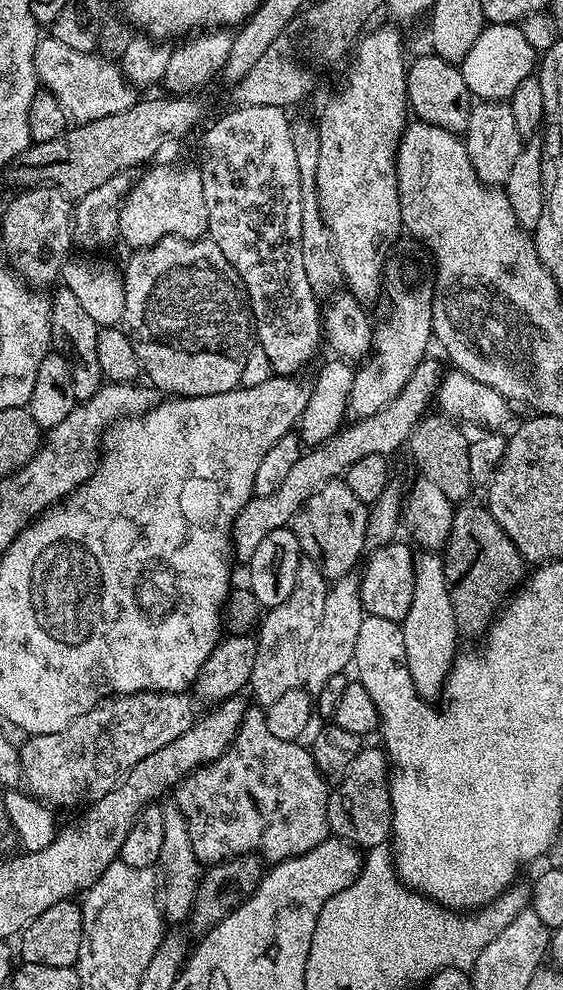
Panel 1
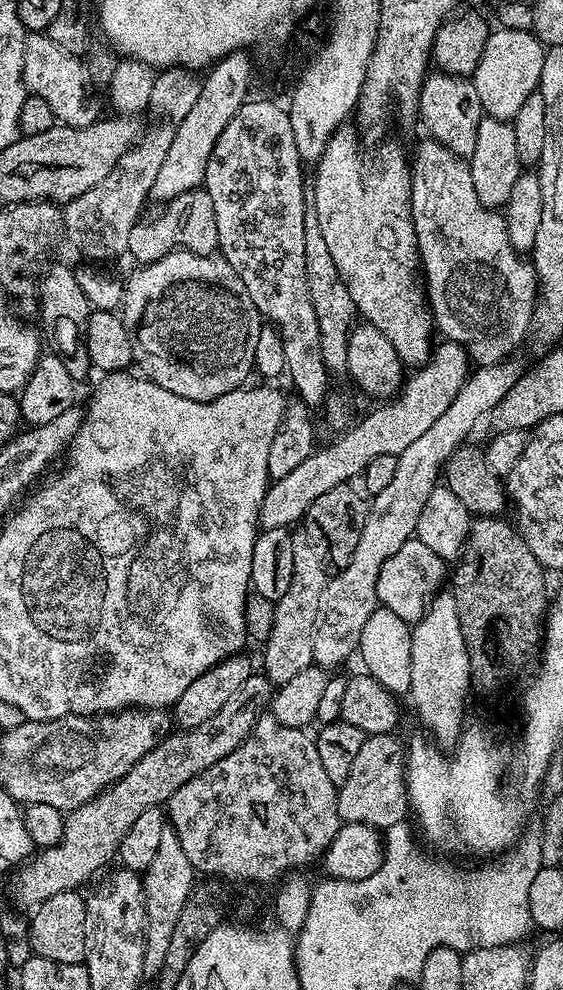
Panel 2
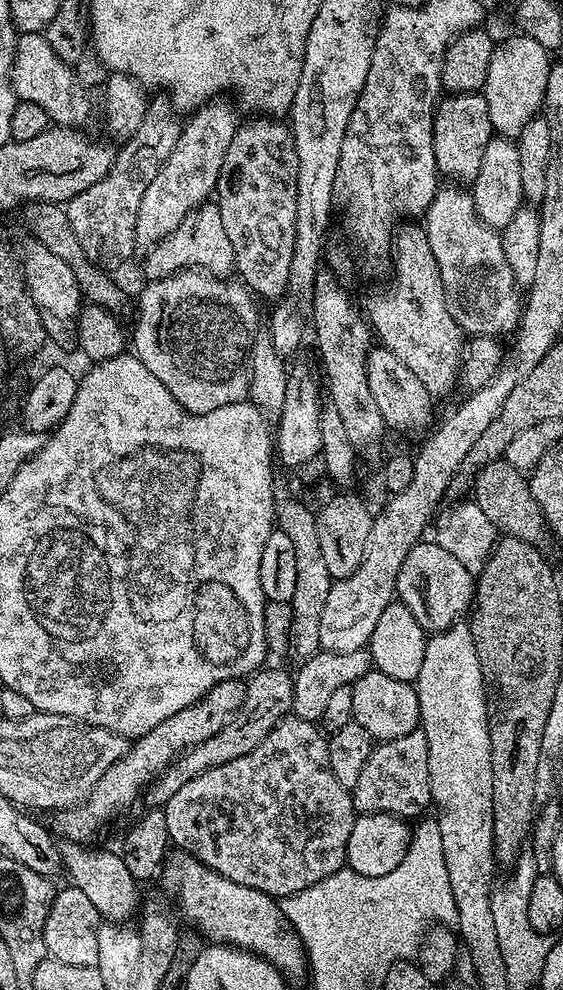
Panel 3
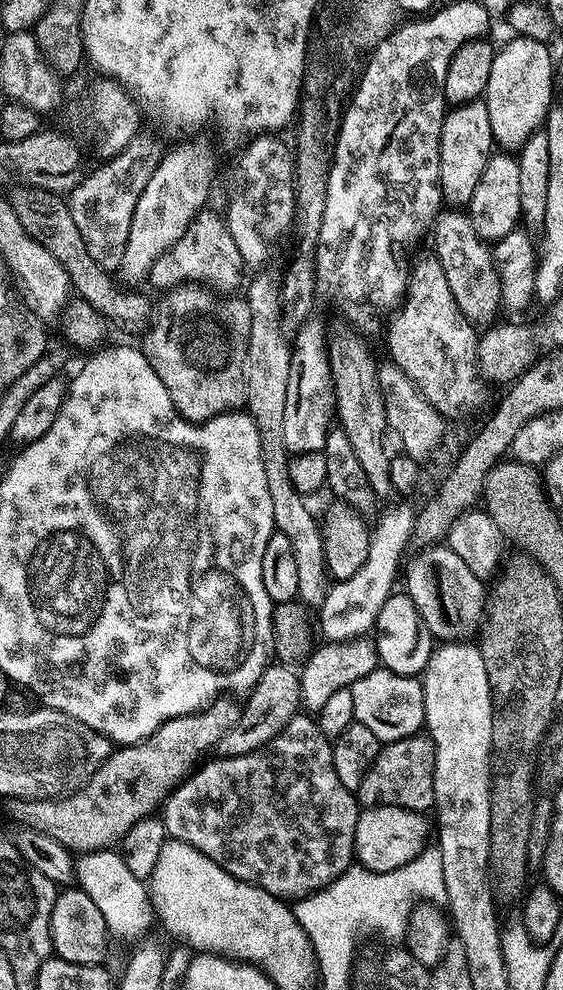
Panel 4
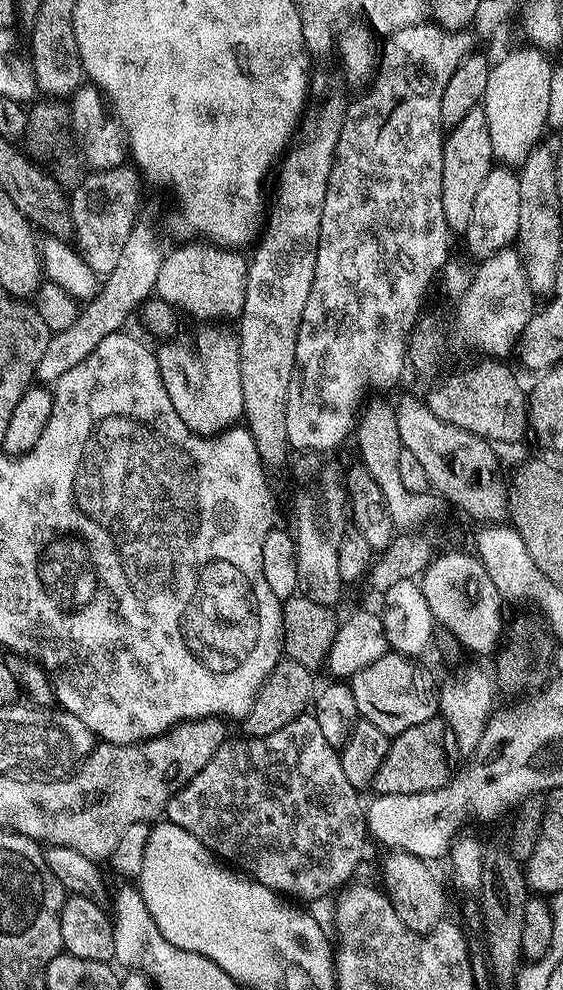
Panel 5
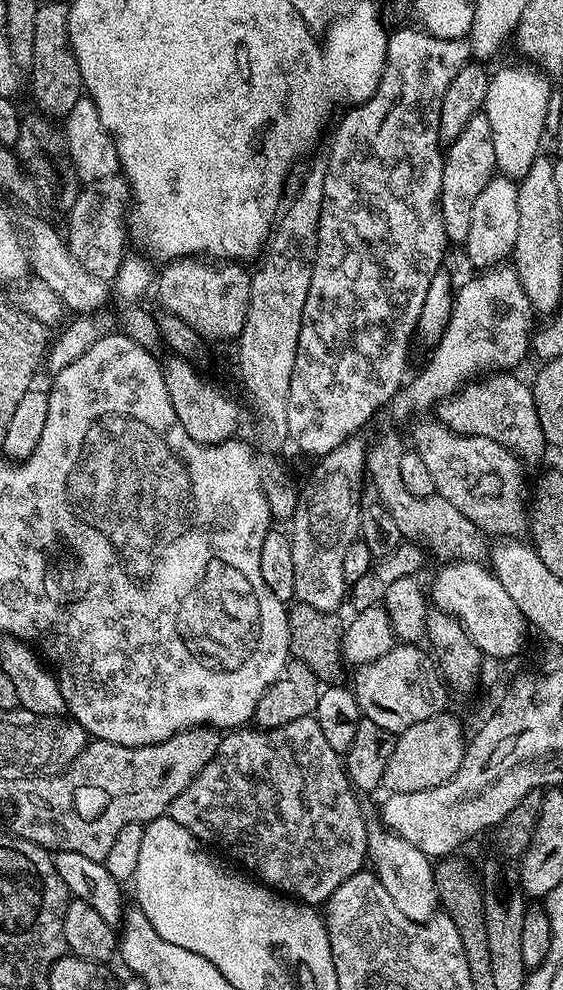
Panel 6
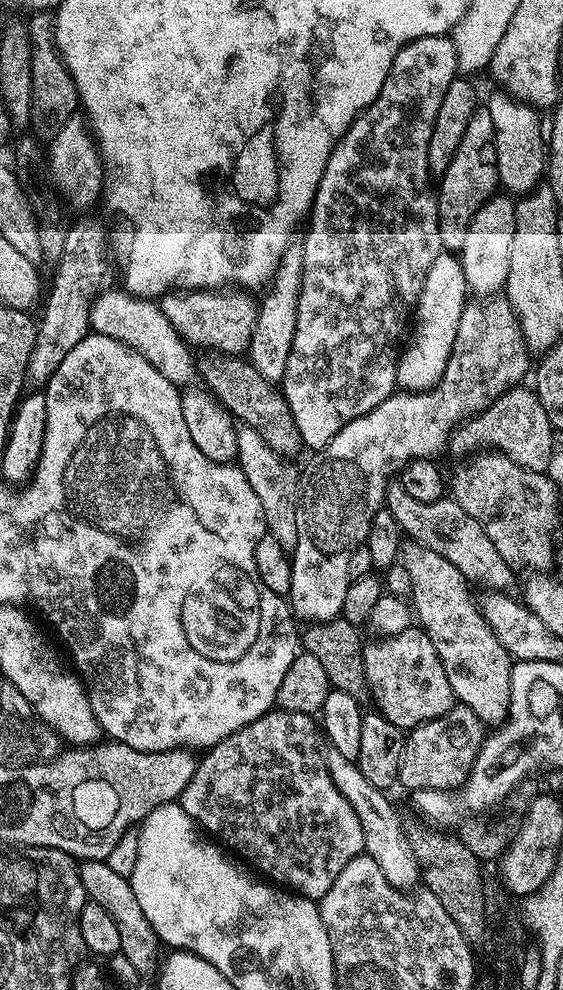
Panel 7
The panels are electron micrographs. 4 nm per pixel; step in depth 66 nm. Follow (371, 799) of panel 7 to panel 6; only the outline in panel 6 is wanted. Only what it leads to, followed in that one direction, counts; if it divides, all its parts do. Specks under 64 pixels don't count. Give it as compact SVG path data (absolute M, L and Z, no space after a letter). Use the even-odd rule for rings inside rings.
M372 822L368 825L367 859L382 886L386 886L386 894L394 898L394 906L398 906L406 918L416 924L424 924L437 915L440 893L436 891L436 870L433 861L424 856L422 850L410 846L410 842L388 831L383 823Z

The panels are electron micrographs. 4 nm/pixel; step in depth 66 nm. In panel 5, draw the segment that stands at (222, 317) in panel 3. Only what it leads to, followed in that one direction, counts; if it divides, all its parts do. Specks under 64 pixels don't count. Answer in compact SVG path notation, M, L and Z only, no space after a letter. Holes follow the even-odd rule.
M212 326L209 332L200 332L196 336L196 341L193 344L164 344L161 348L155 349L156 361L158 362L158 370L162 378L162 386L166 386L166 394L170 398L170 402L174 406L174 410L178 414L178 418L182 418L182 422L192 432L198 436L217 436L218 433L226 431L233 427L243 417L244 403L242 402L242 362L240 361L240 338L235 331L232 332L228 326Z

